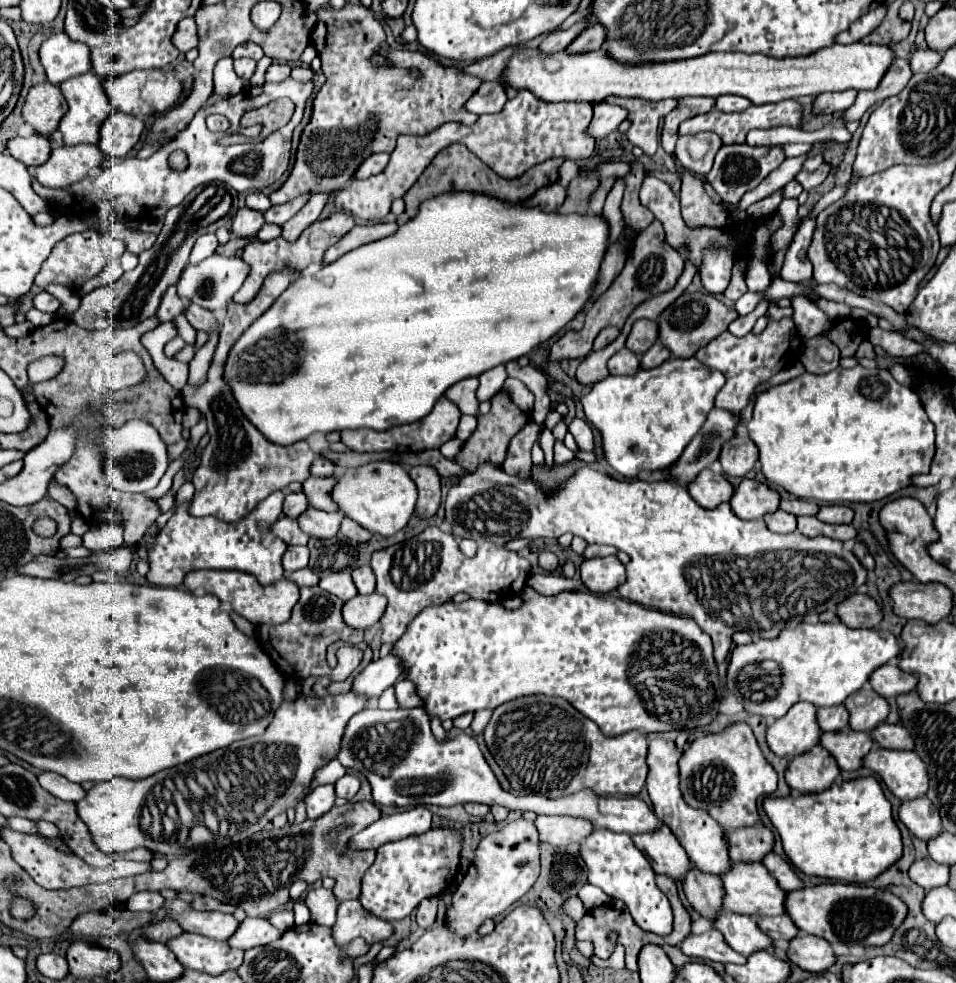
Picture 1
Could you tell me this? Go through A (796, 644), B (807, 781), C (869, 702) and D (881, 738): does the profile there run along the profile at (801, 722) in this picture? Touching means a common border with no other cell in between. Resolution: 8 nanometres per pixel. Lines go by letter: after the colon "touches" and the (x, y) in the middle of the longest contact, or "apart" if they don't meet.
A: touches (794, 705)
B: touches (804, 753)
C: apart
D: apart

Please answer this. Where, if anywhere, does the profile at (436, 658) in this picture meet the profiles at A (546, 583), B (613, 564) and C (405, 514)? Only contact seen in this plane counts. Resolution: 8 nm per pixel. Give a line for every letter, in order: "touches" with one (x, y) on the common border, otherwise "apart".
A: touches (552, 595)
B: touches (598, 593)
C: apart

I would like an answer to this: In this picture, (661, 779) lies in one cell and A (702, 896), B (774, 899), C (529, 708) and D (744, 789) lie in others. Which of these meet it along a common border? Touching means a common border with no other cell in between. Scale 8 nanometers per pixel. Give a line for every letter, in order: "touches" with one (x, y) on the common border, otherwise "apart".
A: touches (706, 872)
B: touches (727, 871)
C: touches (646, 762)
D: touches (688, 803)

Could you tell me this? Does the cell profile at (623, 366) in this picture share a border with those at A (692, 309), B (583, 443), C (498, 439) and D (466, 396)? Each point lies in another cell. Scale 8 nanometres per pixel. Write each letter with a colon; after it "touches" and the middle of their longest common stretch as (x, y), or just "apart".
A: apart
B: apart
C: apart
D: apart

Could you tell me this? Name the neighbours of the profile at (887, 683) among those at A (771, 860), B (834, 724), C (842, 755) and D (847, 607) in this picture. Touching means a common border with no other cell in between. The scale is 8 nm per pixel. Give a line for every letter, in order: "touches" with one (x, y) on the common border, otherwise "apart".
A: apart
B: apart
C: apart
D: apart

